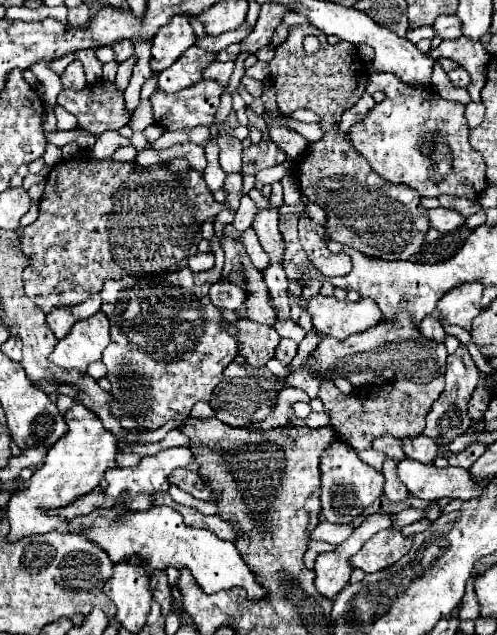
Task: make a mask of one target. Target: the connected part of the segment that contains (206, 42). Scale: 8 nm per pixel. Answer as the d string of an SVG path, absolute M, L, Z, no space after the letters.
M240 25L236 31L230 31L230 33L224 33L224 35L218 35L218 37L202 37L202 39L196 39L196 47L200 49L206 49L206 51L220 51L232 43L240 43L240 39L244 39L252 29L246 27L246 25Z

